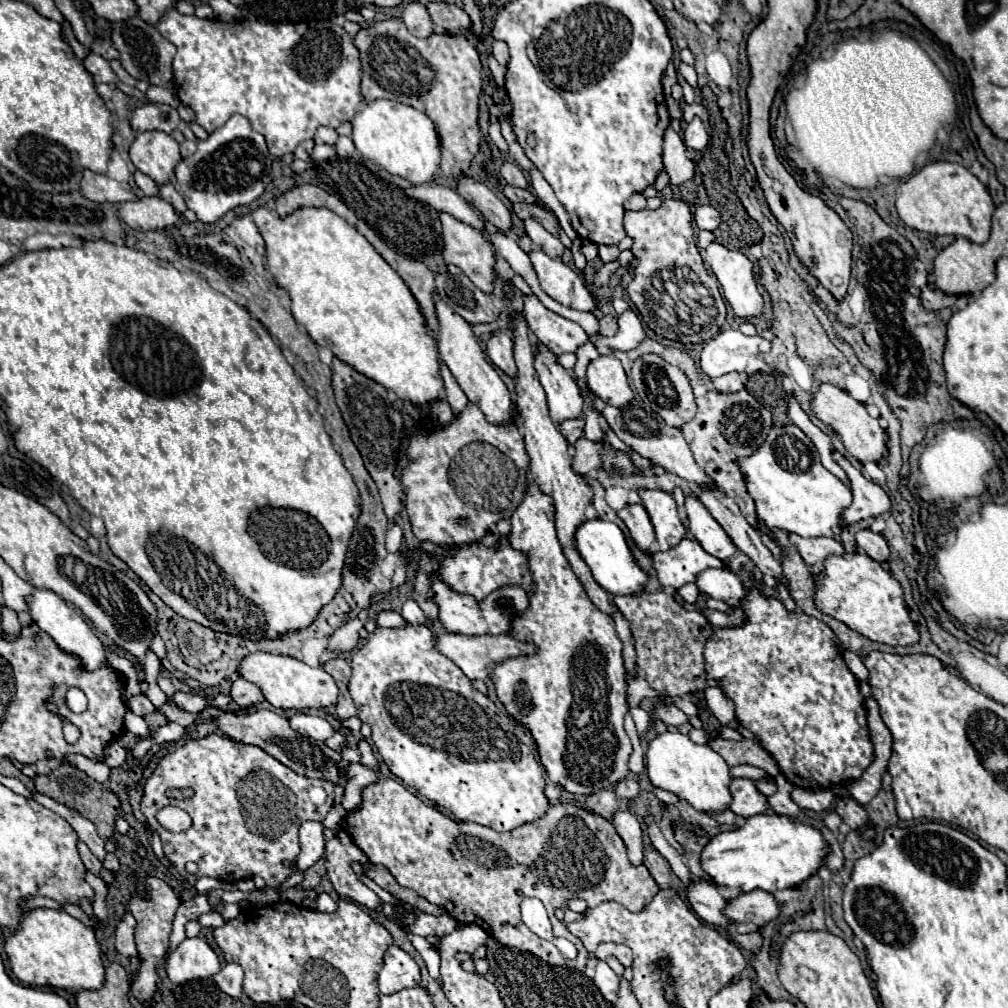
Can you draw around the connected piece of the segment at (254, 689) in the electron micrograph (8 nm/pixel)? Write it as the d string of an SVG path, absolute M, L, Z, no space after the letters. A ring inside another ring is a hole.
M238 678L238 680L232 684L230 696L232 696L232 700L234 700L238 706L242 706L242 708L246 708L246 706L258 706L258 704L264 702L262 690L260 690L256 684L252 684L252 682L244 680L244 678Z

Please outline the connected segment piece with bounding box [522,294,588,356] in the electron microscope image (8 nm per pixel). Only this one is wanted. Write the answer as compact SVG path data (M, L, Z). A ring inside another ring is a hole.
M524 294L524 318L528 328L538 336L542 344L546 344L554 354L576 352L582 344L588 342L586 332L572 320L560 318L558 314L544 308L544 304L534 294Z

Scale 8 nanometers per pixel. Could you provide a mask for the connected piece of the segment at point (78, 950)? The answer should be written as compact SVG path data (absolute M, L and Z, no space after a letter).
M36 908L22 914L18 928L4 940L10 968L22 984L66 990L96 990L104 984L104 964L94 932L64 910Z

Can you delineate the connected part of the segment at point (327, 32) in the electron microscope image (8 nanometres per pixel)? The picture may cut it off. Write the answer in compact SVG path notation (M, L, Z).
M170 8L162 14L154 28L176 46L172 62L176 94L182 104L196 112L196 122L208 134L224 126L234 114L240 114L252 124L252 130L266 138L270 154L284 156L286 152L294 152L302 140L314 138L320 126L338 128L342 122L352 120L362 106L360 52L354 46L354 38L330 20L270 24L244 18L240 22L226 24L184 16L176 12L176 8Z

